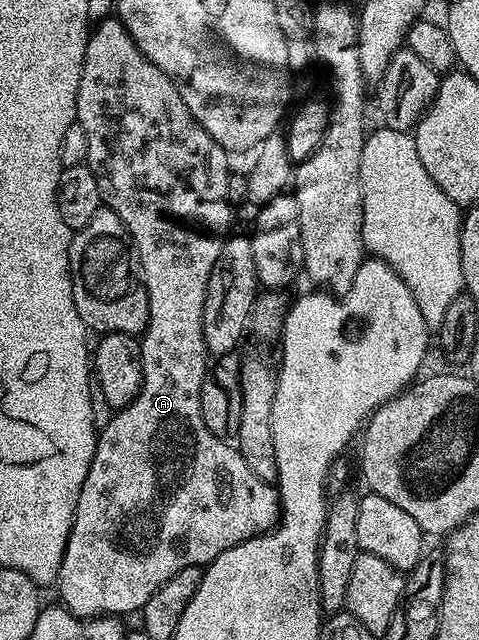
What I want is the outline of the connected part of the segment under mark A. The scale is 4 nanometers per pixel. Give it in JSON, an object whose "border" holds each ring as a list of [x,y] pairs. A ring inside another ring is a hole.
{"border":[[[116,17],[102,19],[89,32],[89,40],[85,46],[85,56],[83,57],[83,69],[79,77],[79,93],[77,94],[77,117],[75,120],[79,125],[83,125],[83,133],[87,133],[87,165],[99,185],[102,204],[108,210],[114,211],[123,221],[123,225],[129,234],[129,240],[133,242],[136,262],[139,264],[141,272],[141,282],[145,284],[147,293],[147,309],[149,310],[149,320],[143,332],[141,344],[141,388],[127,406],[114,410],[113,416],[107,421],[105,427],[100,428],[97,435],[97,452],[91,461],[91,469],[87,473],[87,481],[83,481],[83,489],[79,493],[79,505],[75,505],[75,517],[71,525],[71,533],[67,541],[67,549],[63,553],[61,568],[57,574],[55,590],[61,594],[60,602],[67,608],[72,615],[78,619],[95,619],[98,617],[126,617],[132,613],[140,612],[142,607],[147,605],[151,593],[159,589],[179,569],[188,567],[204,568],[206,565],[215,561],[219,553],[239,545],[243,541],[253,539],[256,535],[263,535],[272,532],[279,522],[279,496],[274,484],[265,483],[251,469],[247,469],[247,461],[243,461],[241,454],[237,452],[236,446],[232,442],[215,437],[207,425],[203,425],[203,409],[199,405],[199,393],[203,389],[203,377],[207,373],[205,359],[207,352],[203,341],[203,305],[207,297],[207,281],[211,277],[211,269],[215,269],[215,261],[219,261],[221,246],[225,243],[230,234],[229,222],[233,219],[234,204],[229,201],[229,168],[230,152],[223,150],[191,117],[191,109],[183,105],[183,97],[155,65],[143,57],[139,45],[127,33],[127,29],[121,24],[121,20]]]}

